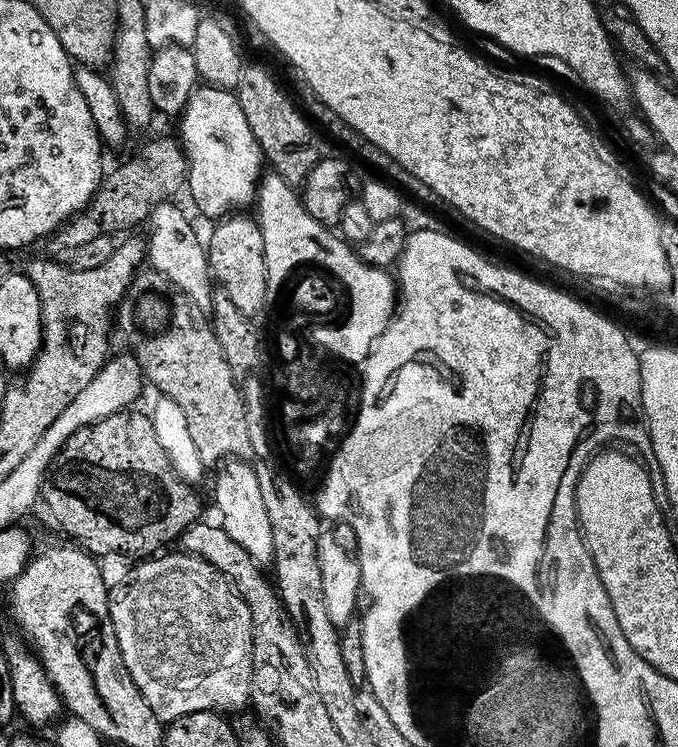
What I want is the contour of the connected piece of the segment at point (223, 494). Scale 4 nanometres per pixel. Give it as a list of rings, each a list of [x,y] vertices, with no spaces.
[[[232,458],[223,465],[220,477],[216,480],[216,508],[220,511],[219,523],[257,561],[273,559],[274,535],[271,533],[270,519],[262,500],[261,487],[251,463],[240,458]]]

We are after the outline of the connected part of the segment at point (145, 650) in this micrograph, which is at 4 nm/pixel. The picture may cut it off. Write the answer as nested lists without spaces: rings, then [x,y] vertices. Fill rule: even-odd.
[[[183,550],[175,551],[141,559],[128,581],[117,592],[115,589],[111,597],[108,613],[126,668],[162,722],[171,722],[182,718],[182,714],[194,714],[198,710],[229,714],[239,708],[247,709],[253,682],[252,639],[256,637],[256,622],[250,606],[237,592],[235,584],[209,560]]]

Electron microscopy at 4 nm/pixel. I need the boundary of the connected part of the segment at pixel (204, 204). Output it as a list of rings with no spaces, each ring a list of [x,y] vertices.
[[[207,86],[197,87],[193,92],[188,105],[185,106],[179,117],[180,132],[178,139],[183,145],[185,158],[188,162],[188,177],[186,192],[192,195],[196,208],[204,216],[216,216],[224,218],[233,210],[244,210],[253,203],[258,196],[258,181],[261,179],[262,171],[266,161],[260,151],[257,138],[254,136],[246,117],[242,114],[235,91],[227,88],[209,88]]]

